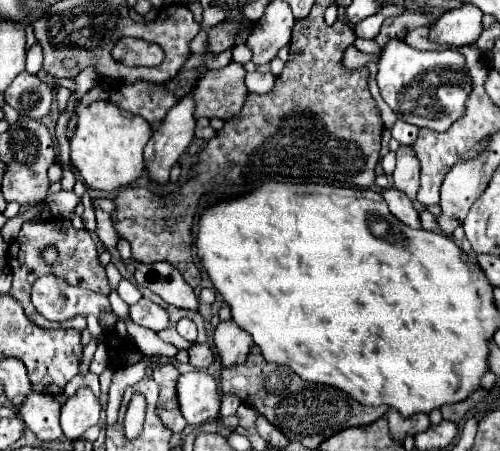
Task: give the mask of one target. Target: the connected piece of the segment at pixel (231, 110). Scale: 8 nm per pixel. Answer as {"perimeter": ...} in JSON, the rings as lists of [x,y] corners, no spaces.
{"perimeter":[[[230,62],[222,70],[208,70],[194,88],[196,118],[234,118],[242,110],[248,94],[244,76],[246,70],[236,62]]]}

